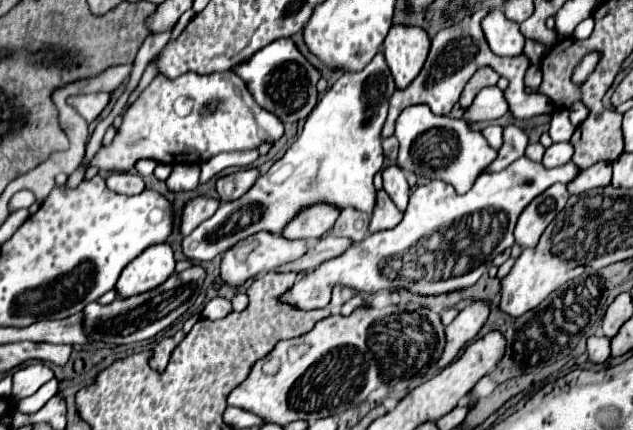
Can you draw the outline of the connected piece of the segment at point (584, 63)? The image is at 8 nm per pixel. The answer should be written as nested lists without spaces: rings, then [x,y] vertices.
[[[597,50],[595,52],[587,52],[585,58],[581,58],[581,62],[573,70],[573,76],[571,76],[573,84],[575,86],[581,86],[589,78],[589,74],[595,70],[595,66],[597,66],[599,60],[601,60],[601,54]]]

